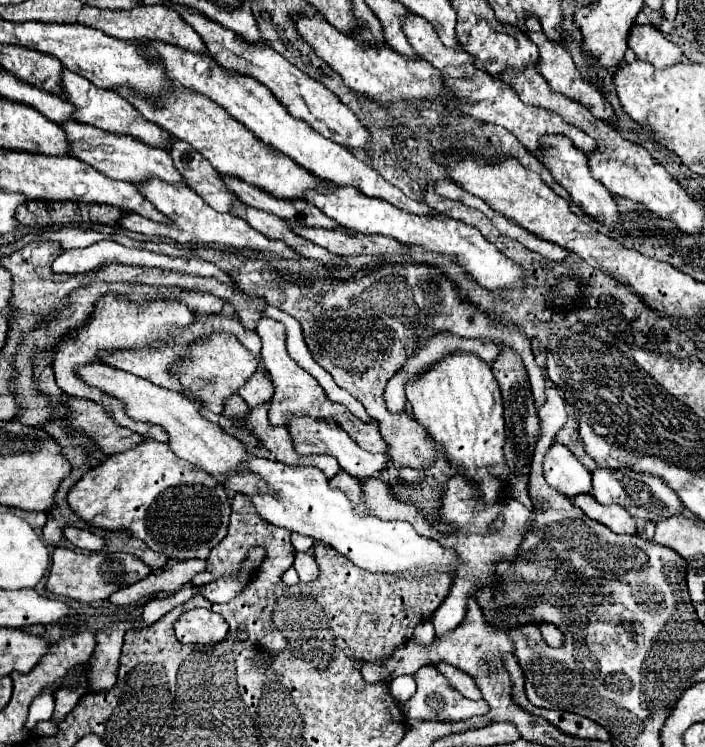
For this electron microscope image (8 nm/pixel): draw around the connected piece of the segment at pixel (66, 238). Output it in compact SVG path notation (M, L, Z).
M60 227L60 229L42 229L38 235L60 241L64 245L64 251L74 249L74 247L86 247L92 243L98 243L100 239L106 239L104 233L92 231L92 229L76 229L76 227Z

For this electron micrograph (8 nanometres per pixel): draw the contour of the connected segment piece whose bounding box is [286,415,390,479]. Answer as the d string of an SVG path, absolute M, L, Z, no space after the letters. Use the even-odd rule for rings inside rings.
M292 415L290 421L288 421L288 425L286 425L286 429L288 429L290 439L292 439L292 443L294 443L294 451L296 451L300 457L302 457L302 453L326 453L326 455L332 455L332 457L338 459L340 467L342 467L348 475L358 477L358 479L368 479L368 477L380 475L380 473L386 469L388 461L390 461L390 457L384 455L384 453L372 455L372 453L364 451L362 447L358 447L358 445L350 439L350 435L348 435L342 427L332 425L332 423L326 423L324 419L306 417L306 415L300 415L300 417L298 417L298 415Z

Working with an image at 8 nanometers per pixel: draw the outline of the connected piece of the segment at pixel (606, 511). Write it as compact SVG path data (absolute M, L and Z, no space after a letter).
M576 495L574 505L580 507L590 519L606 525L614 533L636 535L636 519L620 505L600 505L592 495Z

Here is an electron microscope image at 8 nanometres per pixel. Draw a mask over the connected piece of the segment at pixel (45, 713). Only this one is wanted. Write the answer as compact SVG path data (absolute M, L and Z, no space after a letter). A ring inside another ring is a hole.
M42 691L32 703L30 703L30 715L28 715L28 729L34 729L34 725L40 719L50 719L54 713L54 695L52 691Z

